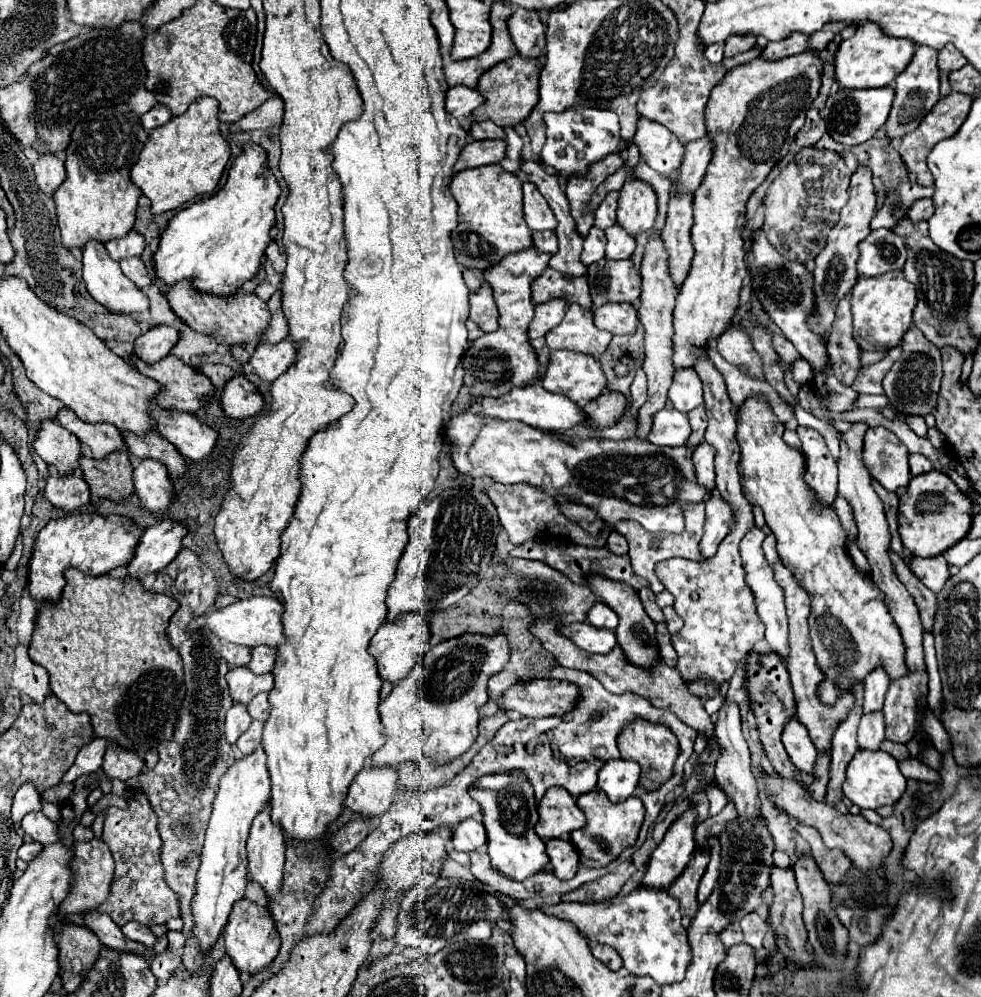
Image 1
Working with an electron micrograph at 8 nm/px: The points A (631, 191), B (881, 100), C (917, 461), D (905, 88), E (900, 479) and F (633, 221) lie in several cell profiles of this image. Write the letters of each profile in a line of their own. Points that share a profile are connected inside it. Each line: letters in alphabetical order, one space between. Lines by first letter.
A F
B
C
D
E

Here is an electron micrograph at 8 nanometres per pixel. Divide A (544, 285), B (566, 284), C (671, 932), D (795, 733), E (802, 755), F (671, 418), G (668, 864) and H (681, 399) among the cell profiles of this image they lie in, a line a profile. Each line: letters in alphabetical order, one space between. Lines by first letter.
A B
C
D E
F
G
H

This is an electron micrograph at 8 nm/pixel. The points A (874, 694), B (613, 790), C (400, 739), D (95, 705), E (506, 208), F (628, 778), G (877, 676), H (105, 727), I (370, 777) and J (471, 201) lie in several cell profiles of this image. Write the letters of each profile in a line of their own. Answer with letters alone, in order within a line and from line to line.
A G
B F
C
D H
E J
I

